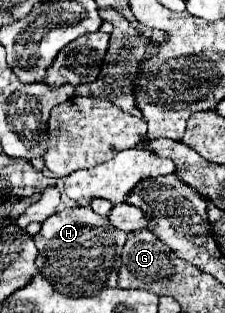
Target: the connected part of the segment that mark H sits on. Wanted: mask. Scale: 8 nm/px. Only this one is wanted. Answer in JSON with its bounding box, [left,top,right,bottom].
[34,207,126,297]

